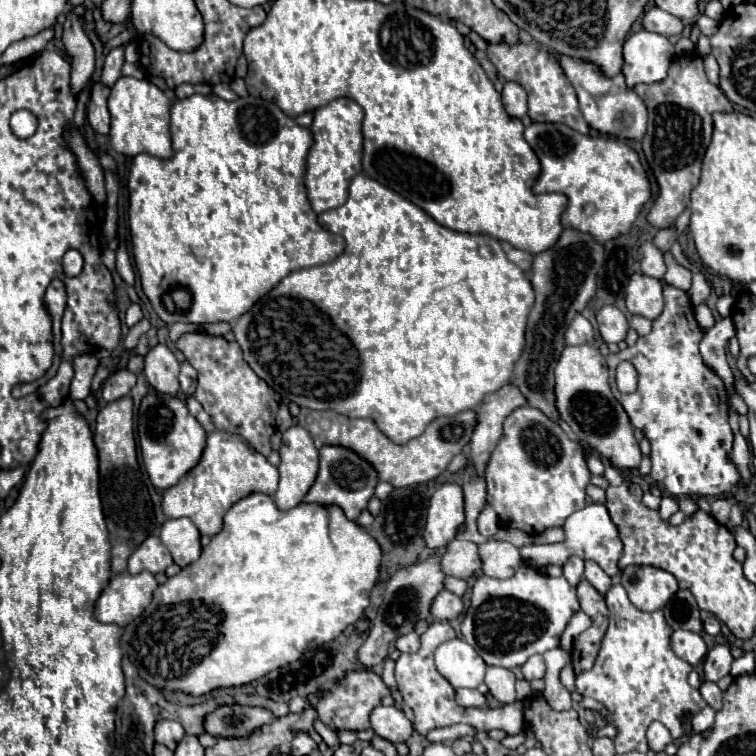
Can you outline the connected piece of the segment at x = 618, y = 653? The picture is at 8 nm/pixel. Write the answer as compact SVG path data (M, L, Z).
M613 584L609 588L609 592L605 594L605 600L607 600L607 608L609 608L609 628L607 628L605 638L601 642L601 650L599 650L595 666L577 676L577 692L581 692L583 696L599 700L611 712L611 718L607 718L607 722L611 722L619 730L619 734L615 738L617 754L625 754L631 750L645 752L645 730L655 720L665 724L675 740L683 738L687 734L683 718L695 716L697 712L701 712L707 706L707 702L703 700L701 692L697 688L691 688L687 682L687 676L691 672L691 664L677 658L675 652L671 650L671 644L669 644L669 638L673 632L671 626L663 620L661 610L643 612L643 610L635 608L631 604L631 600L627 598L627 592L621 584Z

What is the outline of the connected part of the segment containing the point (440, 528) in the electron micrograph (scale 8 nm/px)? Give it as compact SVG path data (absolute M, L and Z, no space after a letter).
M443 484L435 490L429 500L427 526L423 532L429 548L441 548L457 536L459 526L465 522L463 516L463 492L457 484Z

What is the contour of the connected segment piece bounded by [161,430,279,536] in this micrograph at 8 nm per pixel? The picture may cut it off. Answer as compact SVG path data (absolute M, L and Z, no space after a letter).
M213 432L207 436L207 446L201 454L197 466L193 466L175 486L163 492L163 514L167 518L181 518L187 516L205 536L215 536L223 526L223 514L241 498L261 492L261 494L275 494L279 482L279 472L271 466L265 456L255 452L243 438L227 434L227 432Z

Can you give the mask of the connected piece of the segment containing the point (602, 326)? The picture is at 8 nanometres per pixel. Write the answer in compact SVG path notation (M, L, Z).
M603 306L597 312L597 326L601 332L601 338L609 344L609 342L621 342L625 340L629 322L625 318L625 314L615 308L615 306Z

